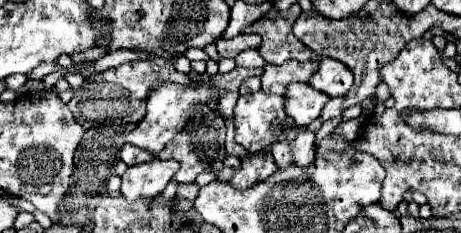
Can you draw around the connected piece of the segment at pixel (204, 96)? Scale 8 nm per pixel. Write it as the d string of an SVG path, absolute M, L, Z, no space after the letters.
M236 67L228 73L218 73L218 75L210 75L210 81L200 81L200 79L192 79L190 85L178 85L178 83L164 83L158 89L154 89L148 95L148 107L146 107L146 115L144 119L136 125L134 131L130 131L126 135L126 141L130 145L136 145L140 149L148 149L150 153L160 153L164 149L164 145L168 141L172 141L172 137L176 137L176 133L180 133L184 129L184 125L196 115L202 113L200 105L206 105L210 111L216 109L216 103L220 101L220 97L224 93L238 93L242 81L246 77L252 75L262 75L262 69L246 69L246 67Z

